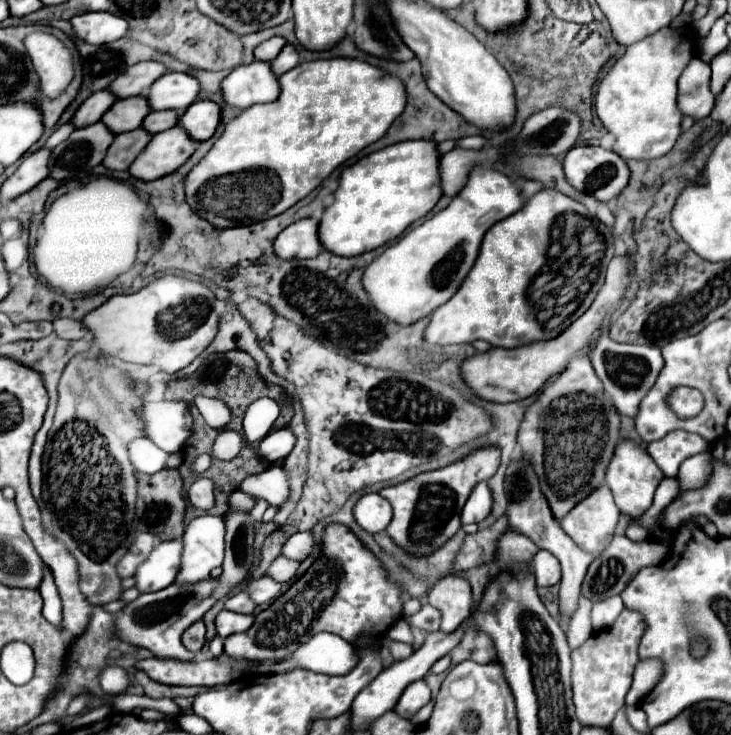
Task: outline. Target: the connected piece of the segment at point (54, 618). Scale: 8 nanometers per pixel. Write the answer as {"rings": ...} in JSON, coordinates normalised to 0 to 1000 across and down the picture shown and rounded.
{"rings":[[[64,770],[59,773],[60,786],[53,805],[59,815],[57,837],[73,850],[81,852],[85,845],[85,822],[74,795],[73,784]]]}

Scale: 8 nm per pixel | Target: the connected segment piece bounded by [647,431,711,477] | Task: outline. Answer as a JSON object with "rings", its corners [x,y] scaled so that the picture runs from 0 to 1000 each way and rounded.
{"rings":[[[918,586],[907,597],[891,600],[885,605],[885,616],[896,624],[910,649],[926,649],[932,630],[940,622],[948,622],[962,614],[973,614],[973,603],[940,586]]]}

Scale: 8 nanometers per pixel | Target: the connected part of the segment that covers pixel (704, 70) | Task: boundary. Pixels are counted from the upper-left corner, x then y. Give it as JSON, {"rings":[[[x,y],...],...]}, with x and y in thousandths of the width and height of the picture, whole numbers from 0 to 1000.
{"rings":[[[945,80],[937,97],[929,105],[929,127],[926,127],[926,146],[937,159],[951,165],[964,162],[978,143],[978,135],[970,124],[973,110],[973,91],[959,80]]]}

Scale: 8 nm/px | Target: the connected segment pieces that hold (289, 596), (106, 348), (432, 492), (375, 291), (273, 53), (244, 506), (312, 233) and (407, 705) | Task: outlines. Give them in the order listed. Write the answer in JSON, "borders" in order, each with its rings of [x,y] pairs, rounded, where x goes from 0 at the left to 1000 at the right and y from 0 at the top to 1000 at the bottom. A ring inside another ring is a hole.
{"borders":[[[[453,712],[442,722],[439,755],[431,766],[404,788],[365,829],[349,837],[349,848],[335,861],[308,869],[308,888],[335,899],[387,899],[404,880],[423,867],[447,859],[477,875],[491,869],[518,869],[551,837],[551,799],[535,788],[516,755],[494,739],[494,733],[466,712]],[[538,848],[538,850],[535,850]]],[[[226,374],[182,401],[152,404],[146,412],[119,426],[111,439],[124,453],[127,459],[124,464],[138,483],[157,486],[174,494],[187,494],[187,497],[215,497],[223,507],[242,507],[245,502],[256,499],[291,464],[300,439],[297,429],[291,426],[291,410],[294,401],[283,388],[239,374]]],[[[669,605],[642,616],[636,624],[622,627],[611,635],[573,644],[551,657],[527,663],[518,668],[535,684],[538,706],[529,717],[529,725],[538,731],[543,741],[565,755],[584,755],[603,744],[614,731],[625,725],[631,717],[631,693],[655,654],[666,654],[685,630],[685,611],[680,605]]],[[[647,224],[639,252],[606,287],[562,312],[502,361],[497,393],[502,396],[508,415],[543,442],[562,442],[590,429],[631,390],[655,347],[666,312],[710,287],[713,279],[715,271],[710,257],[694,238]]],[[[373,50],[373,53],[365,53],[357,61],[352,61],[349,69],[346,69],[346,75],[349,75],[352,83],[368,86],[368,83],[373,83],[379,78],[379,72],[382,72],[382,67],[387,61],[390,61],[390,53],[387,50]]],[[[321,668],[316,671],[313,682],[311,682],[311,698],[321,698],[321,695],[330,695],[330,698],[338,698],[341,693],[346,690],[346,679],[330,668]]],[[[412,298],[390,309],[373,328],[376,347],[384,352],[420,352],[439,341],[434,328],[434,301]]],[[[579,924],[565,927],[565,929],[557,932],[557,937],[551,940],[551,946],[549,946],[540,967],[557,978],[557,976],[562,976],[570,965],[576,965],[587,951],[590,951],[590,940],[587,940],[584,929],[581,929]]]]}

